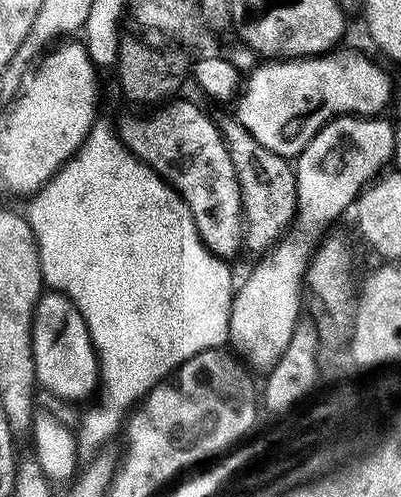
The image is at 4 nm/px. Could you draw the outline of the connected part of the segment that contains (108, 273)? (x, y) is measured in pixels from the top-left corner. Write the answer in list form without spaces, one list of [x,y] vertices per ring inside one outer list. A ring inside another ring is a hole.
[[[102,120],[95,121],[94,126],[87,134],[87,138],[80,144],[73,157],[67,159],[59,167],[56,175],[29,199],[28,204],[30,204],[28,219],[35,236],[35,242],[38,245],[42,281],[51,291],[58,291],[59,294],[66,295],[74,302],[76,308],[79,309],[80,316],[87,322],[91,342],[98,356],[98,368],[101,370],[100,395],[102,394],[102,406],[92,407],[90,414],[84,415],[82,423],[76,426],[79,459],[89,460],[107,445],[105,442],[117,430],[119,433],[123,429],[124,419],[127,417],[128,411],[137,407],[138,403],[150,393],[153,386],[157,386],[162,379],[170,377],[178,367],[184,365],[192,356],[196,356],[205,350],[221,347],[227,341],[230,309],[233,304],[236,279],[234,280],[233,276],[230,275],[231,263],[227,259],[215,256],[200,240],[200,236],[196,232],[196,224],[192,220],[188,208],[182,203],[181,196],[155,170],[145,166],[118,139],[118,131],[111,123],[109,126],[108,123],[102,122]]]

